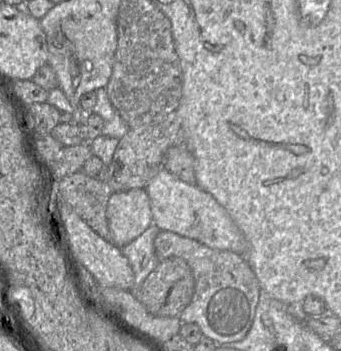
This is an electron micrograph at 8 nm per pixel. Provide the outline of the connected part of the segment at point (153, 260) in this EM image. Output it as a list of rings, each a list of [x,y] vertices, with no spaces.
[[[152,223],[135,240],[120,248],[134,273],[134,286],[131,290],[134,293],[159,263],[154,249],[154,240],[159,232],[160,229]]]

